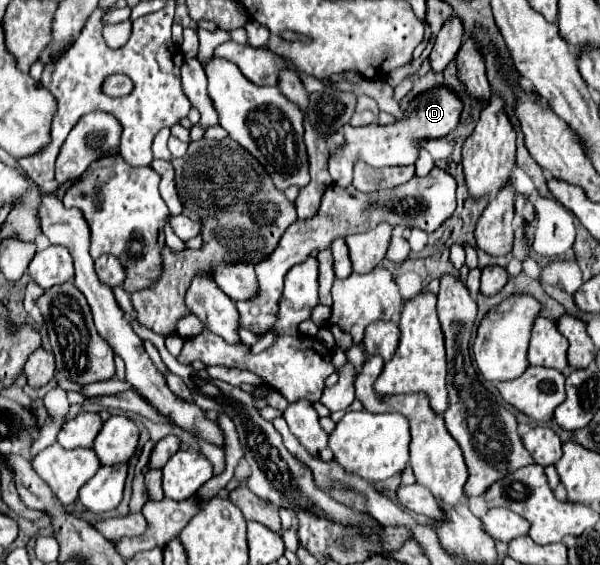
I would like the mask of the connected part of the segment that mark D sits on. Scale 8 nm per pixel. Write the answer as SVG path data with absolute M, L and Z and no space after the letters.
M436 87L432 91L426 91L418 95L410 107L406 109L406 115L402 121L396 121L392 125L364 125L364 127L352 127L344 125L344 145L330 151L328 159L328 173L336 185L348 185L350 173L356 161L364 161L372 167L392 167L392 165L414 165L418 159L418 145L424 139L438 139L448 135L448 131L454 131L460 123L460 111L462 103L460 99L446 87Z

